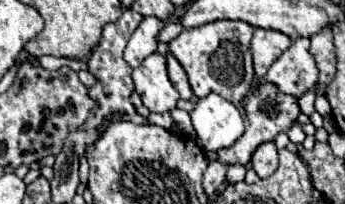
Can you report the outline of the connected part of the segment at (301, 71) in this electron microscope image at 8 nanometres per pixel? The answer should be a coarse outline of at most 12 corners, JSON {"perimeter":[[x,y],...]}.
{"perimeter":[[297,39],[269,67],[265,83],[301,97],[315,87],[309,39]]}

